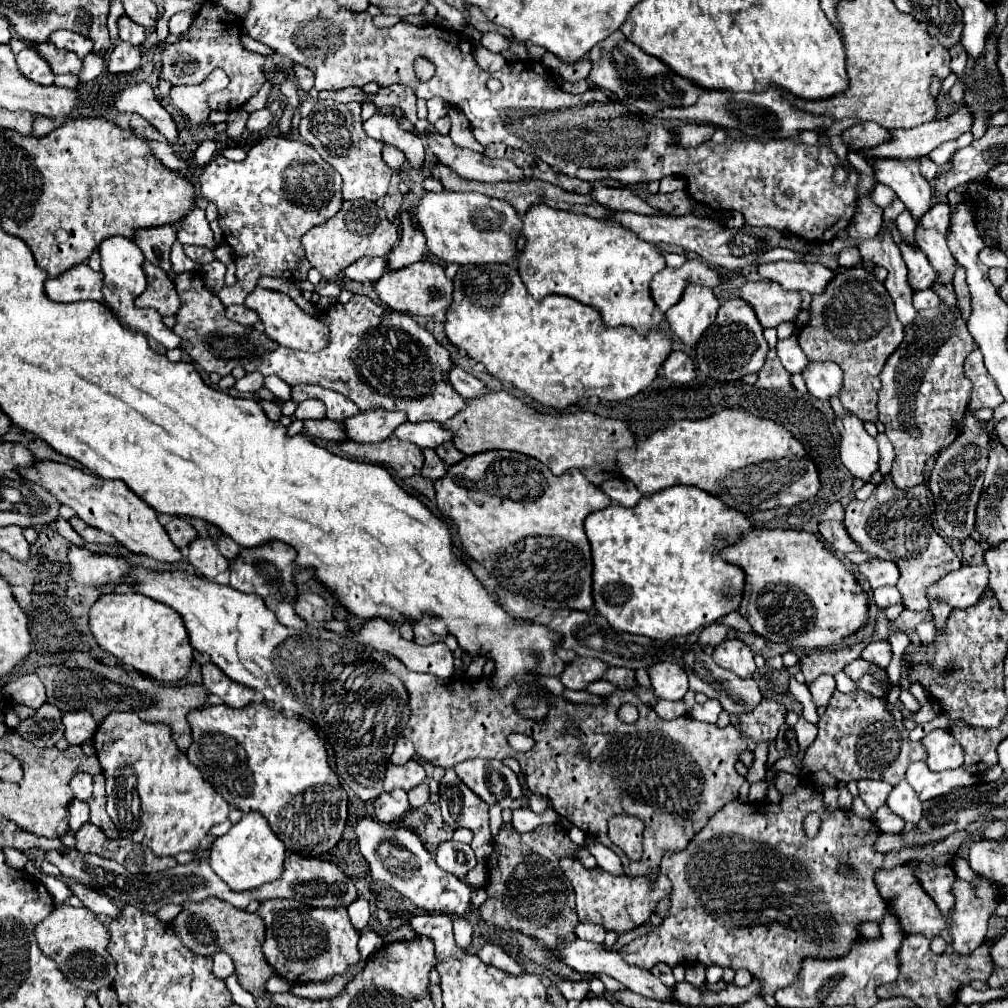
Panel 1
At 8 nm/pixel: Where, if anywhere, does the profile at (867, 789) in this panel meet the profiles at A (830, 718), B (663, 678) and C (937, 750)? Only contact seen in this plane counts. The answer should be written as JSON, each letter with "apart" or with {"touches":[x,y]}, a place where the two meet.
{"A":{"touches":[876,779]},"B":"apart","C":"apart"}

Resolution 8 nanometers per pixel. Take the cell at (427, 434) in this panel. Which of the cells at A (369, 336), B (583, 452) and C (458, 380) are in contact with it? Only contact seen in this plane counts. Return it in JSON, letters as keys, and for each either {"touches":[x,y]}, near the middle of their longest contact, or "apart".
{"A":{"touches":[426,421]},"B":{"touches":[449,430]},"C":"apart"}

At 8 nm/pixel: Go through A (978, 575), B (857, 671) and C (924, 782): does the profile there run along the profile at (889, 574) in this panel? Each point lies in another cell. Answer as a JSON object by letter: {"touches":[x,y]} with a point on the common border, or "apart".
{"A":"apart","B":"apart","C":"apart"}

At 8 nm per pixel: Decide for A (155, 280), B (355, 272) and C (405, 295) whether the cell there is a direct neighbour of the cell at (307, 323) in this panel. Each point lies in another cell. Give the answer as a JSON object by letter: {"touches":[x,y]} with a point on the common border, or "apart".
{"A":"apart","B":"apart","C":"apart"}

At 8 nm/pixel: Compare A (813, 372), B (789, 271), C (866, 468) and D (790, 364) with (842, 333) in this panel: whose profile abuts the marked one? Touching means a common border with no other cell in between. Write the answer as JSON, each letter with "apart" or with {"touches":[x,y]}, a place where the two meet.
{"A":{"touches":[838,366]},"B":{"touches":[826,285]},"C":{"touches":[857,416]},"D":{"touches":[802,348]}}

